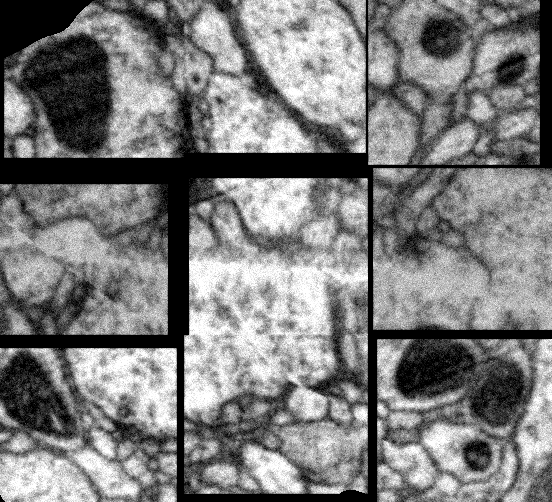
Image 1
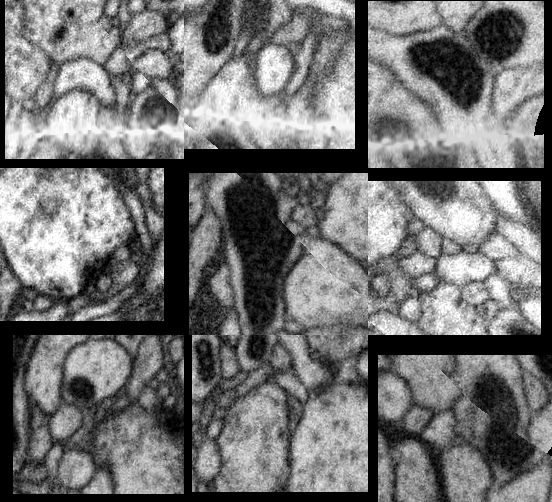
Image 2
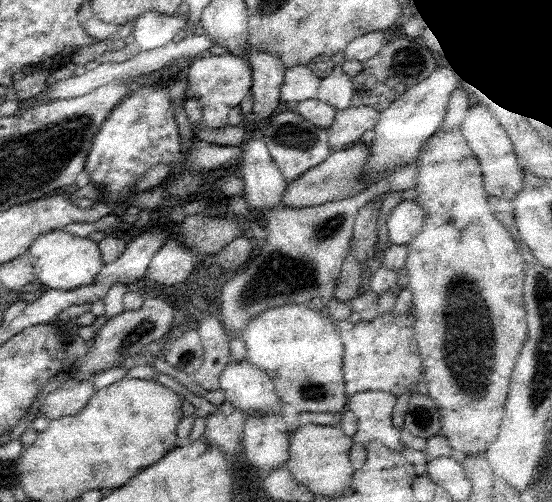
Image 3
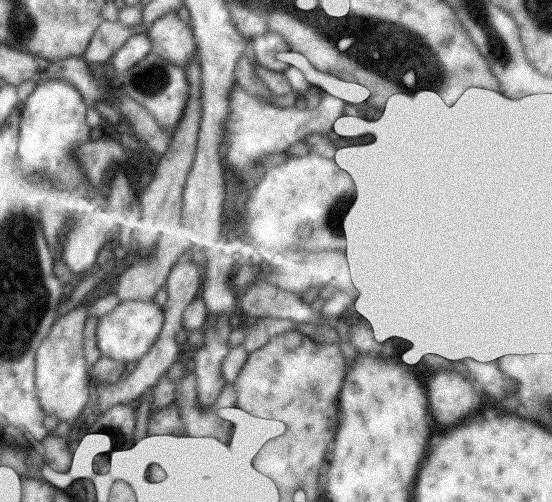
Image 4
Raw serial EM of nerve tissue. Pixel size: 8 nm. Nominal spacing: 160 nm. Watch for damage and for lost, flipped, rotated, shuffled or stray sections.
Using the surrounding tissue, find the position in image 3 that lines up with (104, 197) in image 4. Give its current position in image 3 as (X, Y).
(172, 177)

